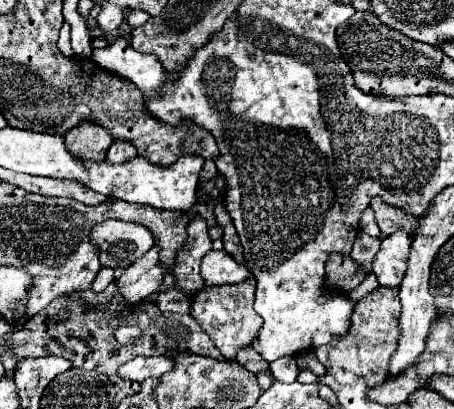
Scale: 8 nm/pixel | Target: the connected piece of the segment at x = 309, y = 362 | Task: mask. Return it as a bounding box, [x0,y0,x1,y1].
[296,352,326,376]

